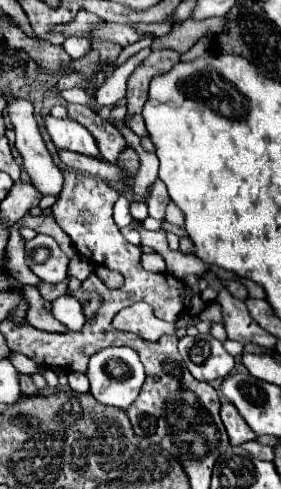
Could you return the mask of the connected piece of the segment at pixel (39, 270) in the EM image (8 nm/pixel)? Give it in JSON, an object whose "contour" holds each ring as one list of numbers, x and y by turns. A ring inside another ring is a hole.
{"contour":[[37,234,33,240,25,242,25,260,31,272,43,282,57,284,67,278,69,258,51,236]]}

